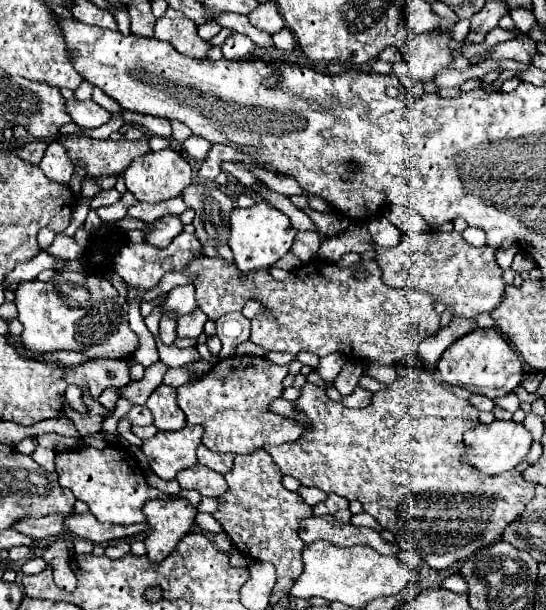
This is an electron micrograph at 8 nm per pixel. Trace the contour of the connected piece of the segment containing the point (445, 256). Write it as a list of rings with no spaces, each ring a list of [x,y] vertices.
[[[422,232],[402,236],[398,246],[380,248],[376,246],[374,262],[378,264],[384,284],[392,288],[416,288],[432,294],[434,302],[442,302],[452,308],[452,316],[464,316],[474,320],[482,312],[492,312],[500,300],[504,300],[506,282],[502,268],[496,262],[496,248],[470,246],[460,232]]]

